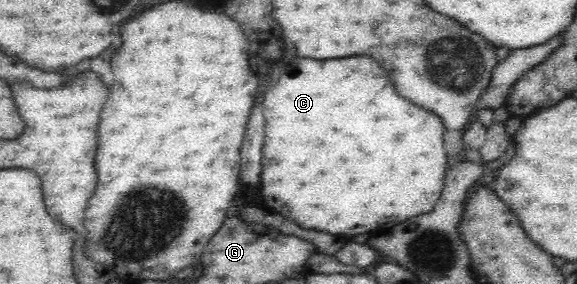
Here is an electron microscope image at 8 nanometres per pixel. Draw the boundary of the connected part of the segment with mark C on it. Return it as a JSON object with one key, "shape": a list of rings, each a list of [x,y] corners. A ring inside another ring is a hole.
{"shape":[[[352,56],[342,60],[306,60],[296,58],[286,66],[286,70],[280,74],[278,82],[264,94],[264,118],[266,118],[266,140],[264,140],[264,172],[262,172],[262,200],[268,208],[280,212],[286,218],[296,220],[304,228],[314,228],[330,234],[342,234],[342,236],[356,236],[364,232],[372,232],[382,226],[394,226],[398,222],[404,222],[412,216],[430,212],[440,198],[446,178],[446,150],[444,149],[444,136],[447,131],[440,116],[434,111],[424,110],[410,100],[398,96],[388,82],[388,74],[380,68],[380,64],[374,60],[368,60],[366,56]]]}

